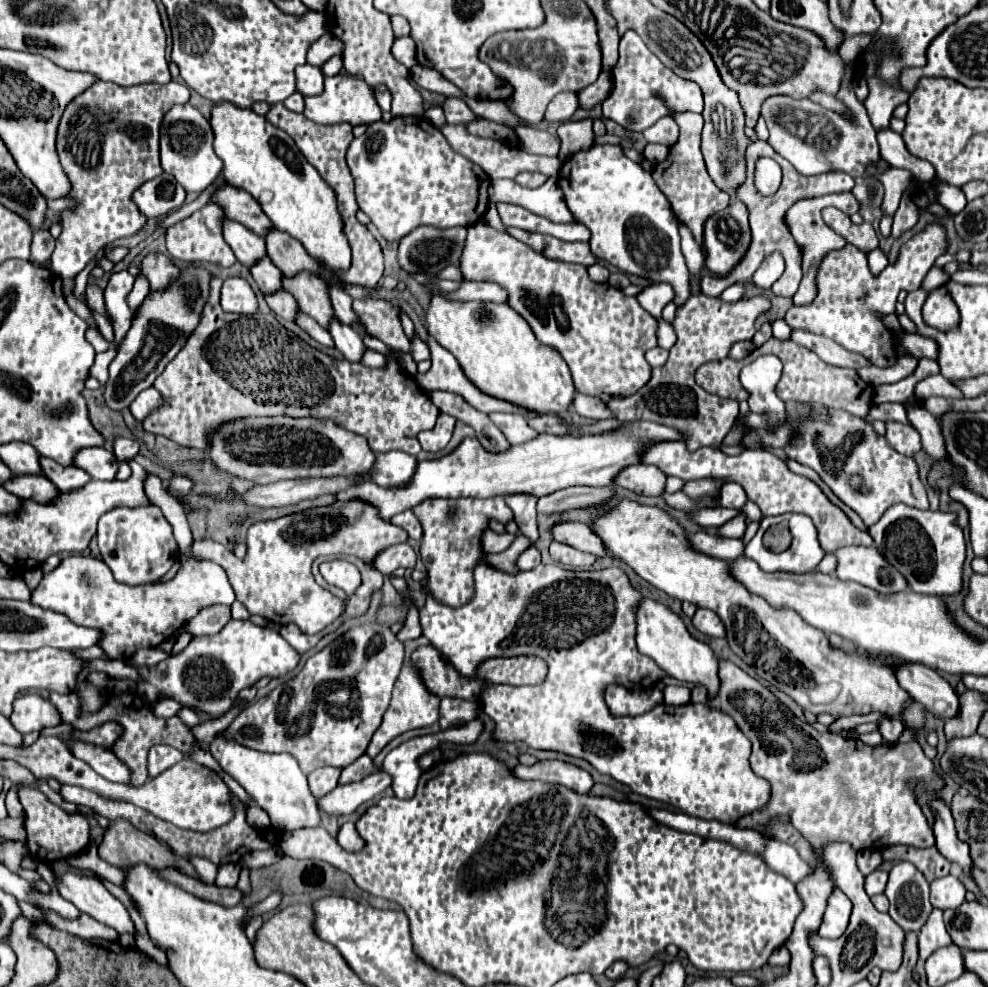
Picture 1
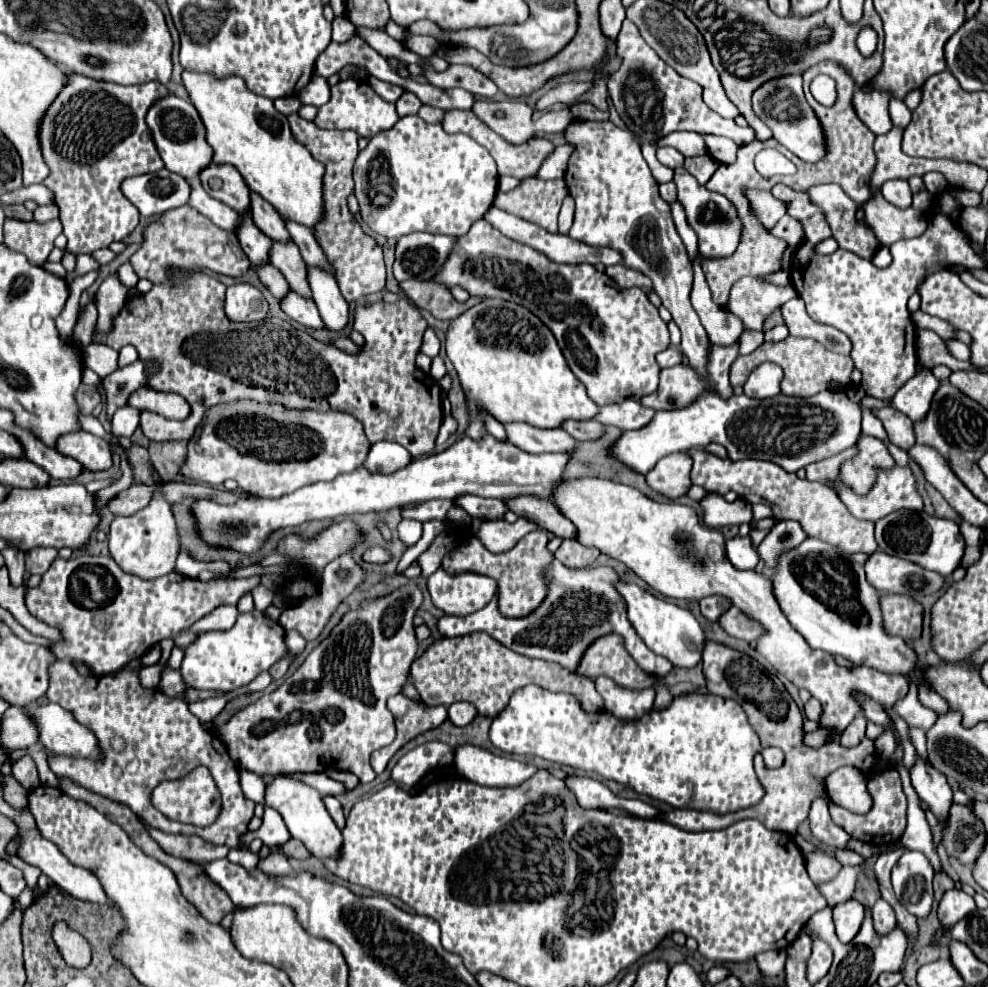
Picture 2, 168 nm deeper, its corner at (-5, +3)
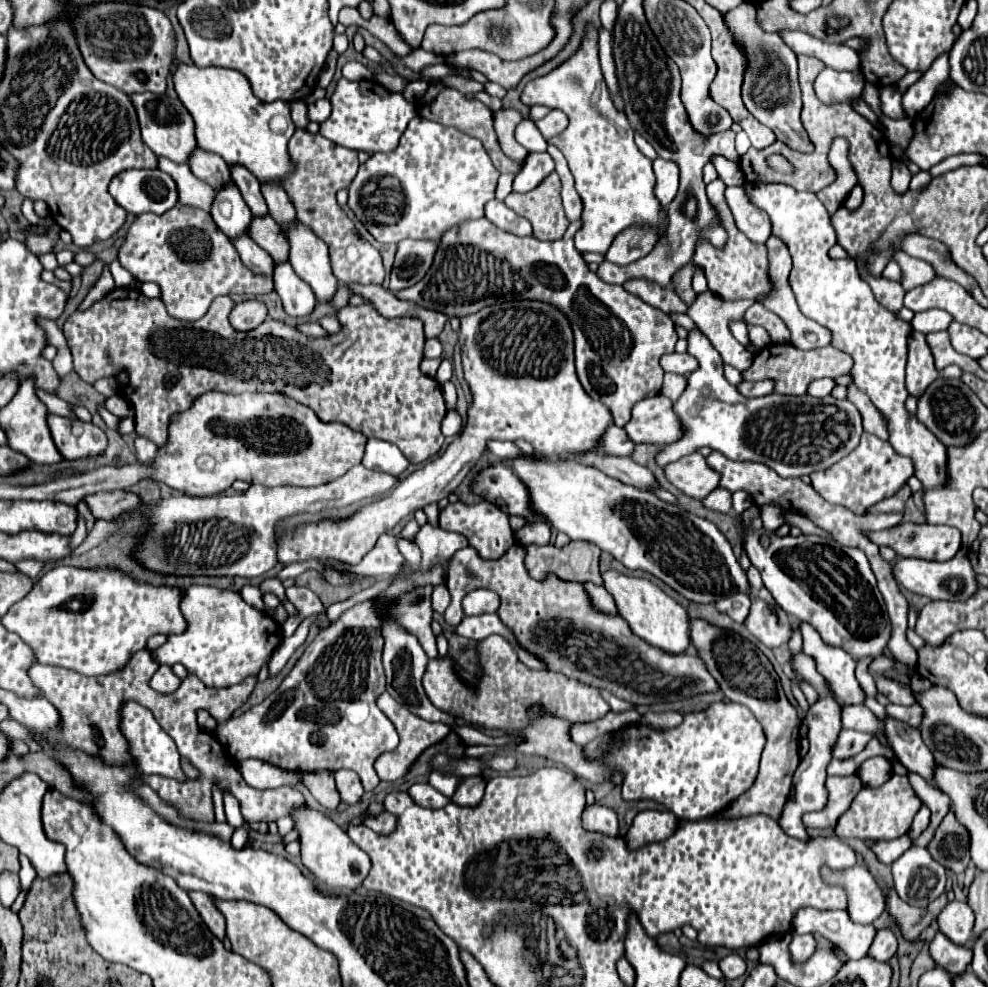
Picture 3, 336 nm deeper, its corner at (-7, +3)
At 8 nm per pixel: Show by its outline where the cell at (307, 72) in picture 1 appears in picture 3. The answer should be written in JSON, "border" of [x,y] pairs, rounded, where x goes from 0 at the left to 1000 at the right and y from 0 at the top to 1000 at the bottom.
{"border":[[[323,100],[323,102],[319,102],[319,104],[313,106],[313,112],[311,112],[313,123],[327,125],[333,117],[335,117],[335,104],[331,100]]]}

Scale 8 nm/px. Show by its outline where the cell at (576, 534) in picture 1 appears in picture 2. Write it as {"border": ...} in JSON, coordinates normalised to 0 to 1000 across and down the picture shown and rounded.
{"border":[[[523,504],[513,508],[515,516],[525,524],[541,528],[548,536],[558,538],[568,546],[584,546],[582,532],[554,506],[546,504]]]}

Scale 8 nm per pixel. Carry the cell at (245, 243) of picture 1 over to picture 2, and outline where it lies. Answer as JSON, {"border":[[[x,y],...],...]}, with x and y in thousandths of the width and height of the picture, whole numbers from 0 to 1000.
{"border":[[[193,181],[191,183],[193,187],[193,200],[191,200],[191,206],[193,210],[197,210],[201,216],[205,216],[207,220],[212,220],[222,232],[228,232],[228,234],[240,234],[240,230],[244,228],[244,218],[238,216],[234,210],[226,208],[224,204],[216,202],[214,198],[210,198],[205,191],[203,191],[203,183],[201,181]]]}

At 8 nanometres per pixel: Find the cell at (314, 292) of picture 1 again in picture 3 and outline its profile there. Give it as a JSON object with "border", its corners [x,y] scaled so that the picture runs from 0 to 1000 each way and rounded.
{"border":[[[256,220],[250,236],[264,252],[268,252],[276,260],[276,264],[290,264],[293,248],[288,248],[288,240],[284,240],[284,232],[280,232],[276,220]]]}

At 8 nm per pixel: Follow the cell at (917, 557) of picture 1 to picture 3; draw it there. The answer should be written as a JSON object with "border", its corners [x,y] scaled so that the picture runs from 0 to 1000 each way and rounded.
{"border":[[[912,530],[904,536],[882,538],[878,542],[886,552],[900,552],[910,564],[928,564],[938,568],[961,568],[973,554],[973,540],[956,532]]]}

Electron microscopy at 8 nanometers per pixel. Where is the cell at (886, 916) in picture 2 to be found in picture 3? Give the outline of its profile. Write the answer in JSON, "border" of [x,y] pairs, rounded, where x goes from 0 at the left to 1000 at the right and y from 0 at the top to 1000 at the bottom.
{"border":[[[892,941],[886,947],[886,953],[880,961],[880,970],[884,970],[886,974],[900,974],[908,964],[908,951],[904,947],[904,943],[900,941]]]}

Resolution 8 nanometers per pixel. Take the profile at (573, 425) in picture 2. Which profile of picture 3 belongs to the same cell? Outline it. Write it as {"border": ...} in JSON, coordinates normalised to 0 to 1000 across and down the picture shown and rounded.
{"border":[[[618,431],[616,439],[612,439],[612,447],[608,447],[608,455],[614,457],[616,461],[624,461],[624,463],[639,463],[641,461],[641,447],[637,445],[637,441],[633,439],[633,435]]]}

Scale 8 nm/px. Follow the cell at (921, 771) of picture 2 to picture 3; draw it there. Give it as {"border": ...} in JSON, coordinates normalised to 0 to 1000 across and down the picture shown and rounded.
{"border":[[[896,726],[894,745],[898,749],[898,755],[904,759],[906,767],[916,779],[930,783],[936,789],[944,787],[946,771],[944,765],[940,763],[940,757],[932,749],[930,737],[922,737],[904,726]]]}

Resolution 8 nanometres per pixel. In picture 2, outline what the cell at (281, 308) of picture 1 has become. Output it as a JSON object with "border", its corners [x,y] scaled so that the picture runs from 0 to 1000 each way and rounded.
{"border":[[[270,268],[270,273],[258,273],[264,287],[274,295],[274,299],[280,303],[280,305],[286,305],[288,299],[295,295],[288,281],[282,277],[282,273],[278,273],[276,268]]]}

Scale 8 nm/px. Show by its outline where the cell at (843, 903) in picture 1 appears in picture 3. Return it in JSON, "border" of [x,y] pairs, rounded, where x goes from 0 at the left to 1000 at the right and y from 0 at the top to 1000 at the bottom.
{"border":[[[813,919],[805,925],[801,933],[801,945],[831,947],[855,961],[859,972],[876,970],[882,953],[886,951],[884,937],[867,937],[859,933],[857,923],[829,923],[823,919]]]}

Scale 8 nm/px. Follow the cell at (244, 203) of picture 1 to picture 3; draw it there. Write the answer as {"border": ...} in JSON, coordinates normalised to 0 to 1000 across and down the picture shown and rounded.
{"border":[[[197,151],[191,159],[191,171],[193,175],[197,175],[201,181],[210,183],[216,191],[222,191],[228,185],[234,185],[232,179],[232,167],[220,159],[218,155],[212,155],[207,151]]]}

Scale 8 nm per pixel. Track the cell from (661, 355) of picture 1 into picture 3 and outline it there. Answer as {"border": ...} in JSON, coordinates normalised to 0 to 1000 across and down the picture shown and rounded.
{"border":[[[677,358],[677,360],[669,362],[669,372],[671,372],[673,378],[697,380],[697,378],[701,378],[707,370],[705,370],[703,362],[697,360],[697,358],[691,358],[691,360],[687,360],[687,358]]]}

